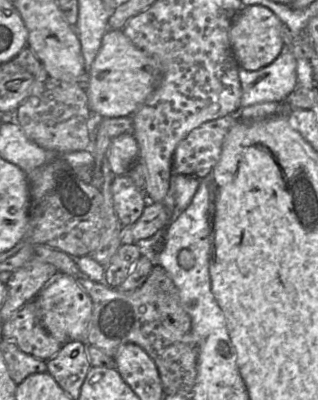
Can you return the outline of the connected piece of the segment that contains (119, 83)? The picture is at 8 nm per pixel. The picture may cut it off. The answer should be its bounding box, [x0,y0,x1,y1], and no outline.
[85,29,161,118]

